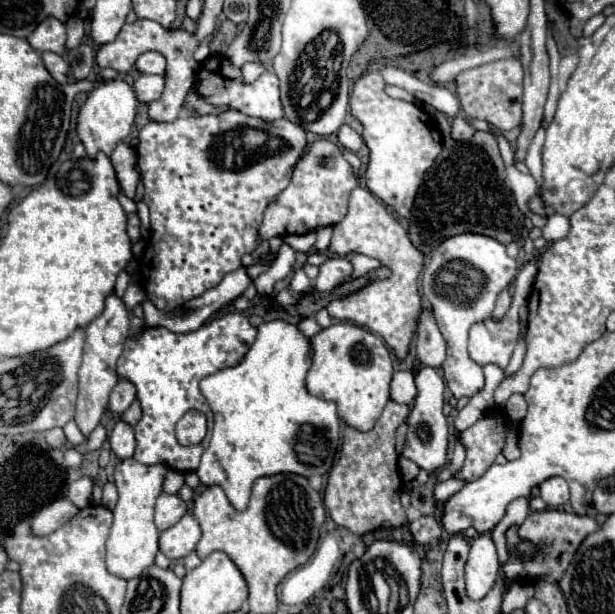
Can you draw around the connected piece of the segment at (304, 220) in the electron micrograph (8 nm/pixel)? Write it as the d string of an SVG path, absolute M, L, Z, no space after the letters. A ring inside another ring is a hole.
M315 140L307 152L301 156L301 160L297 162L295 166L295 172L293 172L293 178L291 178L291 184L277 196L277 202L271 202L265 210L265 216L263 216L263 224L259 228L259 240L269 240L273 236L287 236L287 234L305 234L305 232L311 232L311 230L317 230L321 226L317 224L337 224L341 222L341 218L345 218L345 210L347 210L347 198L349 198L349 192L357 186L357 176L353 172L353 168L349 166L347 160L343 160L343 154L341 150L331 142L331 140Z

